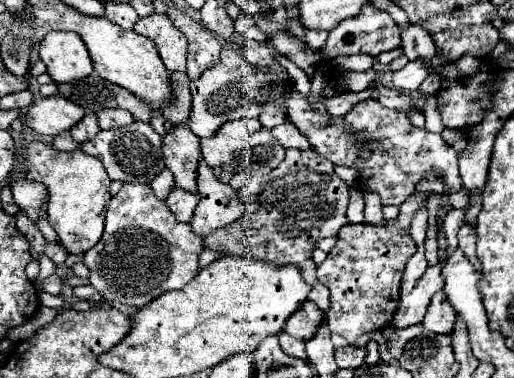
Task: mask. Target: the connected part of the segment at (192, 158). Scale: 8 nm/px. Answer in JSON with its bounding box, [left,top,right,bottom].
[163,127,201,193]

